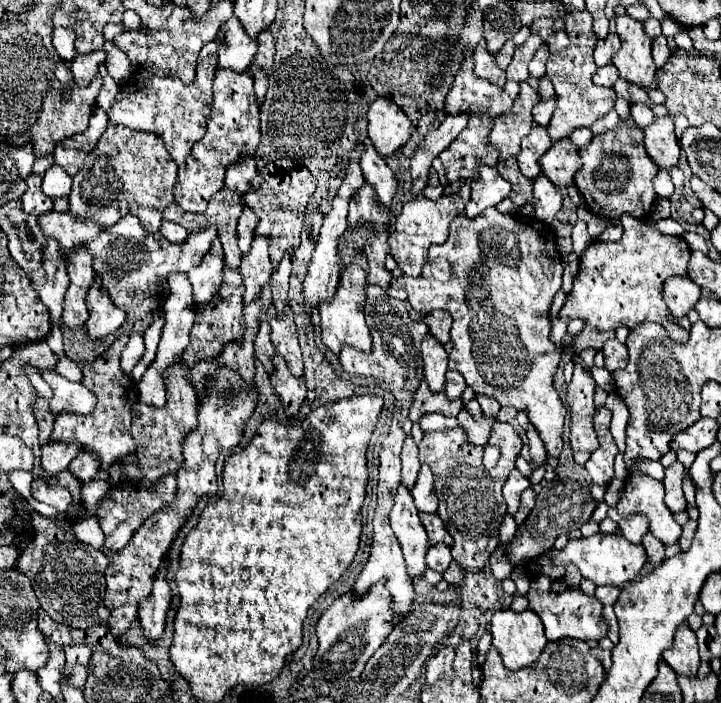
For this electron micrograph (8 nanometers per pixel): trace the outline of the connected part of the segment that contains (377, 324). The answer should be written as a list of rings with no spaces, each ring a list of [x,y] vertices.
[[[368,286],[366,288],[366,324],[370,326],[372,334],[372,354],[354,350],[354,348],[342,348],[340,352],[340,364],[342,368],[360,378],[374,378],[394,394],[398,406],[406,406],[414,392],[418,390],[422,382],[422,356],[420,356],[420,342],[428,332],[428,326],[424,322],[414,322],[404,306],[402,300],[396,300],[386,296],[386,290],[380,286]]]

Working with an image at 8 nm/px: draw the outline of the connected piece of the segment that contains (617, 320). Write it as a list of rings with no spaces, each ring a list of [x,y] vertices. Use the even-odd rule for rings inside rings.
[[[624,214],[620,221],[624,234],[618,242],[592,240],[584,250],[574,288],[560,310],[560,318],[564,322],[580,318],[600,332],[612,332],[620,326],[634,330],[642,322],[658,322],[672,342],[684,344],[684,340],[688,340],[688,330],[670,320],[670,312],[662,300],[662,282],[670,276],[686,276],[690,260],[688,244],[682,236],[662,234],[648,216],[634,218]]]

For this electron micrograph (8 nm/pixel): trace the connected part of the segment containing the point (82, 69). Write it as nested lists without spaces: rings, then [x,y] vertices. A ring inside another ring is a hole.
[[[96,50],[86,56],[76,56],[70,62],[70,72],[72,72],[72,78],[76,80],[76,86],[82,86],[82,88],[88,86],[92,76],[98,74],[100,62],[104,62],[104,50]]]

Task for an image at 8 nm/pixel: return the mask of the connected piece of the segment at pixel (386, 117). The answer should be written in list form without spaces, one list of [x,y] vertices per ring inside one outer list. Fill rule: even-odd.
[[[380,96],[368,110],[368,136],[382,158],[402,148],[412,132],[408,116],[390,98]]]

